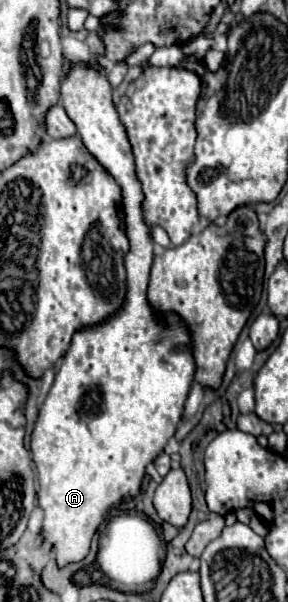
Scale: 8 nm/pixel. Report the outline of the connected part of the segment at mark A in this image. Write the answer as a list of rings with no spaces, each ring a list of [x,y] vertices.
[[[85,61],[73,63],[61,83],[61,103],[69,119],[77,125],[77,131],[85,147],[99,159],[103,167],[117,179],[123,189],[123,209],[127,221],[127,237],[131,251],[125,255],[127,267],[127,303],[123,311],[111,317],[105,325],[89,327],[73,335],[71,347],[61,359],[55,383],[47,393],[43,409],[39,411],[33,435],[31,435],[31,457],[37,467],[39,483],[39,507],[43,509],[43,541],[49,541],[57,555],[57,567],[63,569],[69,563],[77,563],[87,557],[93,535],[105,519],[105,513],[121,503],[127,495],[133,499],[141,491],[145,467],[163,453],[167,439],[173,437],[187,393],[193,383],[195,363],[191,357],[191,341],[187,329],[175,315],[157,317],[147,303],[147,281],[153,263],[153,241],[149,227],[141,217],[141,185],[135,177],[133,155],[125,129],[117,117],[117,109],[111,101],[111,85],[105,75],[91,71]]]

